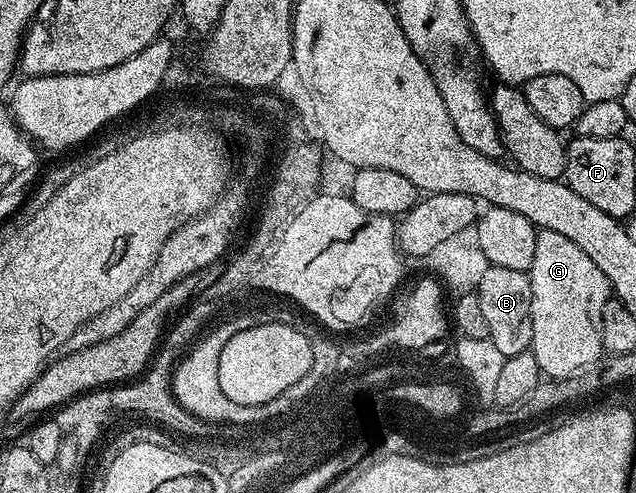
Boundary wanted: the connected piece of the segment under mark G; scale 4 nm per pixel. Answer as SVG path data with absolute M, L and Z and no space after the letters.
M538 230L535 240L535 260L527 273L531 284L531 320L533 321L531 349L535 360L546 379L569 377L603 354L601 313L603 304L607 304L611 296L607 276L603 276L603 272L595 268L591 256L587 256L587 252L579 248L579 244L567 240L567 236L559 236L559 232L550 230Z

